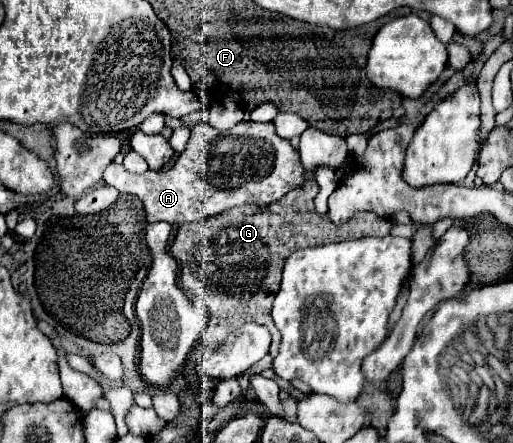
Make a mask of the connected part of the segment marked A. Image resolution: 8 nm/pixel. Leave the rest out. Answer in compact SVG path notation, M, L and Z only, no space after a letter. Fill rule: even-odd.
M240 121L226 133L216 131L208 123L196 123L186 151L180 153L170 171L134 175L122 165L110 163L104 171L104 181L120 193L138 197L148 223L166 221L182 225L200 223L242 205L268 207L288 191L298 189L306 179L298 149L294 149L288 139L278 137L270 123Z

